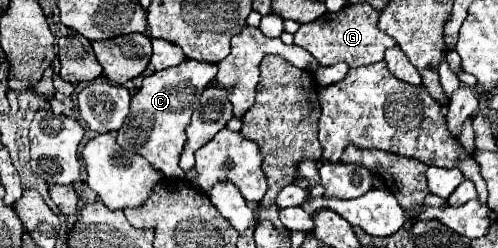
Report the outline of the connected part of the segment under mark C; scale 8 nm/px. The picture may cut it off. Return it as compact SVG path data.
M184 60L176 68L146 76L142 88L132 98L130 116L118 130L118 144L128 152L146 158L152 168L160 170L166 178L184 178L184 172L178 166L178 158L184 146L184 128L188 126L188 120L196 110L204 88L214 80L214 76L216 64L212 66L196 60Z

